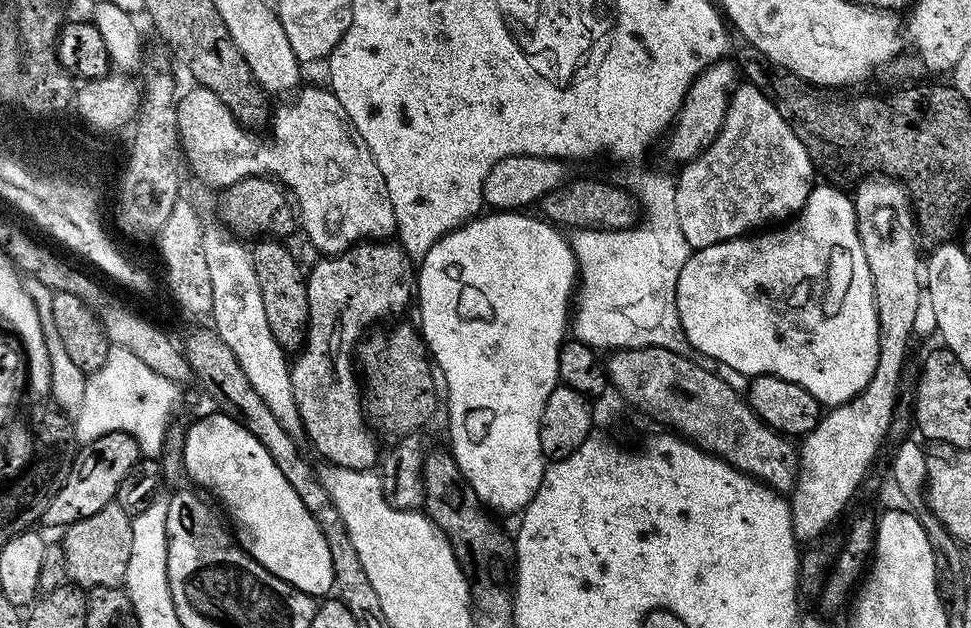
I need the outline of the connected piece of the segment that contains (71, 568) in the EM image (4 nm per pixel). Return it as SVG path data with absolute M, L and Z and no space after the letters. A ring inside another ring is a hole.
M115 502L102 506L98 514L82 518L63 529L62 547L66 558L68 580L75 587L91 590L94 588L119 588L126 578L130 562L130 550L134 543L132 517Z

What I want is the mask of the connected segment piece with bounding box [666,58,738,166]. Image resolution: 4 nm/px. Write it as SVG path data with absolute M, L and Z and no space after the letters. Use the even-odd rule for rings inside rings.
M725 58L718 60L710 67L699 72L696 81L688 87L688 93L684 95L684 102L680 107L680 115L676 117L667 133L668 156L677 160L677 165L683 166L689 160L695 160L705 148L709 148L726 118L728 98L732 89L738 84L738 68ZM737 76L737 80L736 80Z

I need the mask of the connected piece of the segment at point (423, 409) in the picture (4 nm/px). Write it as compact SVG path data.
M396 324L389 332L375 332L358 348L359 367L362 372L364 367L364 372L368 375L366 400L371 412L371 427L381 437L393 435L392 437L399 438L419 433L419 428L431 421L437 401L431 377L433 361L428 346L413 325L411 328L408 324Z

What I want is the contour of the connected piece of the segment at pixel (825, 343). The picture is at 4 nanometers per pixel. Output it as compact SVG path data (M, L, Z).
M828 184L822 185L821 188L820 185L813 187L799 212L775 230L764 230L759 234L738 236L735 240L718 242L714 246L695 249L689 255L686 266L682 266L682 274L678 274L676 305L684 337L688 339L688 347L693 353L701 352L701 354L696 354L701 357L709 356L710 359L725 364L730 371L741 372L745 378L777 376L783 380L794 382L806 390L810 390L810 394L814 394L814 398L822 406L835 406L845 404L847 400L853 400L870 382L870 378L878 366L878 314L874 302L874 286L870 278L870 266L866 266L866 254L862 254L862 242L858 238L856 206L849 193L847 196L846 193L839 192L838 189L831 188Z

